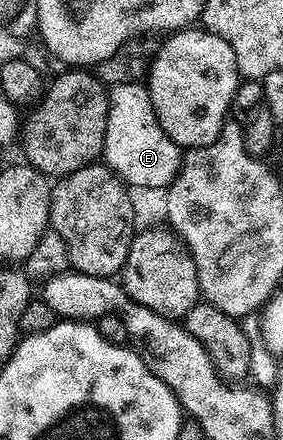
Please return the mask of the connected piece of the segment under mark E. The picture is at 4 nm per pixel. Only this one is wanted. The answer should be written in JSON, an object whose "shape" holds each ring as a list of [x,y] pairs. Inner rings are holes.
{"shape":[[[143,82],[127,83],[108,92],[108,116],[104,138],[103,162],[111,167],[129,188],[167,188],[176,178],[182,162],[181,148],[158,125],[150,93]]]}

